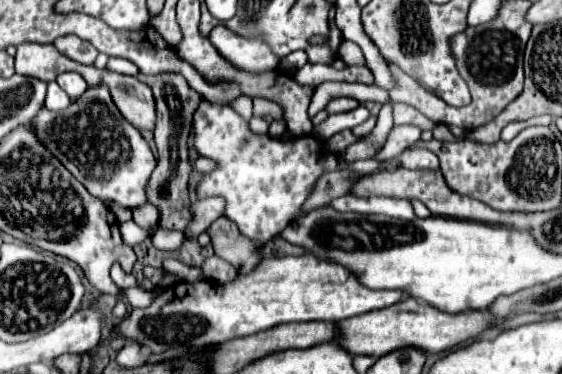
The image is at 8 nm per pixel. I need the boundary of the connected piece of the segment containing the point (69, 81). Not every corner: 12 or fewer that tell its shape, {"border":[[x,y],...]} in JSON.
{"border":[[60,73],[56,83],[78,99],[88,89],[78,73]]}

